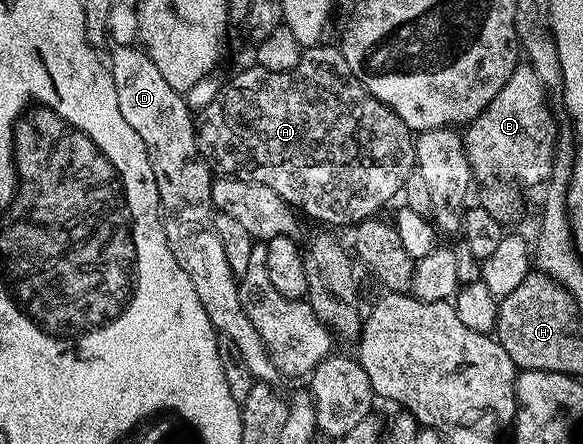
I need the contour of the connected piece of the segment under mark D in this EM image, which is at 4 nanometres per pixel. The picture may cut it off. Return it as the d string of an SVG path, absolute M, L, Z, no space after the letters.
M135 46L116 47L114 55L108 58L108 65L116 84L120 112L136 131L136 136L144 140L156 176L158 205L164 219L162 231L168 240L168 248L172 248L172 256L176 256L180 268L188 272L188 280L192 280L192 288L196 288L196 296L200 296L200 304L204 304L204 312L208 312L208 320L212 320L214 329L221 337L236 343L240 356L244 356L244 364L248 364L248 372L252 372L255 380L277 387L280 375L276 364L272 364L268 348L264 340L260 340L260 332L252 328L252 320L248 320L240 304L239 279L232 268L228 268L224 244L220 244L220 236L216 236L216 211L210 195L212 166L198 152L194 135L195 115L192 110L190 114L189 104L178 95L181 94L179 87L168 84L145 49Z

